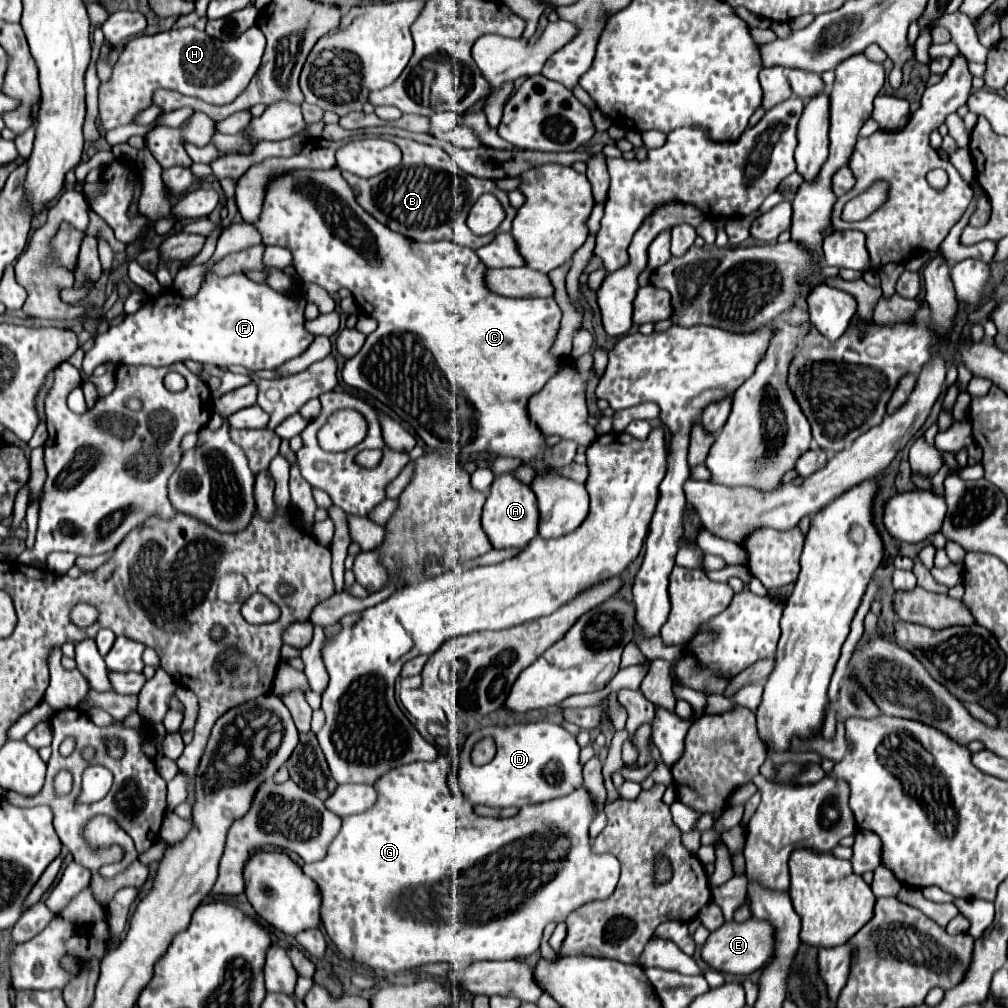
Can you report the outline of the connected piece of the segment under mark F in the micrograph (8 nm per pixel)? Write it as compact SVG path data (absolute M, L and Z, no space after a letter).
M233 274L227 278L211 276L201 284L201 290L197 292L195 298L183 298L179 292L169 288L161 296L147 300L145 306L135 314L127 314L119 326L111 326L105 334L99 334L93 348L85 352L83 370L85 374L91 374L99 364L105 362L169 366L173 362L183 360L195 360L201 364L213 364L221 368L239 364L251 372L265 368L275 370L289 362L291 358L301 356L315 340L313 334L309 334L303 326L305 324L303 308L305 300L291 302L289 298L283 298L283 294L273 292L267 284L251 282L243 274Z

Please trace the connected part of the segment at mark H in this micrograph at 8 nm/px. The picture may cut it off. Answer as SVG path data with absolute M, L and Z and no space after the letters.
M193 26L153 36L135 36L119 54L111 80L99 86L99 132L135 124L137 114L151 106L153 94L159 88L169 88L215 106L231 104L255 76L263 50L265 36L259 28L251 28L241 38L229 42L215 40Z

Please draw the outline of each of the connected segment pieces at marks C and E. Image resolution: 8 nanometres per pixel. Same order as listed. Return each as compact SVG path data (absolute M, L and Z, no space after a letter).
M307 170L307 174L287 174L285 178L279 178L275 184L269 186L269 192L265 196L265 206L259 220L255 222L257 230L263 236L263 244L277 244L283 248L289 248L291 254L295 256L295 272L299 274L299 278L303 282L313 282L319 284L321 288L325 288L329 294L337 292L339 288L349 288L351 294L355 296L357 304L361 306L361 310L365 310L371 318L377 320L377 330L371 332L367 336L367 342L363 344L363 348L345 362L343 366L343 380L345 384L349 384L351 388L363 390L371 396L375 396L379 402L383 402L385 406L389 406L401 420L407 420L407 424L413 426L413 430L417 432L417 436L435 452L455 452L461 458L469 456L469 454L477 454L477 452L491 452L495 456L511 456L511 458L519 458L523 460L523 464L529 464L535 472L539 472L533 482L531 482L531 490L537 496L537 508L539 508L539 536L541 538L559 538L563 534L573 532L589 514L589 494L585 490L583 484L577 484L571 478L561 476L559 472L555 472L543 458L547 452L547 436L535 426L535 422L529 418L527 414L527 402L529 398L539 392L543 388L543 384L547 382L547 378L551 378L551 374L555 374L555 370L559 368L559 360L549 356L549 348L557 336L559 330L559 320L561 320L561 308L557 306L555 298L505 298L499 296L495 292L491 292L485 284L485 272L487 266L479 260L477 252L467 248L467 246L459 246L455 242L449 240L439 240L439 242L415 242L405 238L403 234L395 234L391 232L387 226L383 226L381 222L377 222L375 218L371 218L353 198L351 188L347 186L347 182L343 180L341 172L333 172L333 170Z
M749 918L745 922L725 922L721 928L711 932L707 938L701 958L719 972L729 974L751 974L763 968L775 956L775 928L767 920Z

